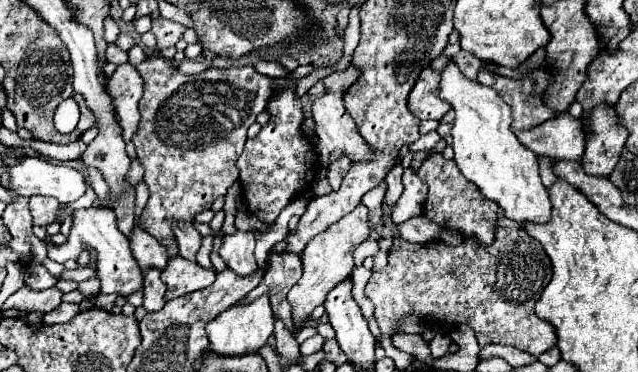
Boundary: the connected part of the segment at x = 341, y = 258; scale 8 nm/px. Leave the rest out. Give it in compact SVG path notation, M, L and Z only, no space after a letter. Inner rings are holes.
M358 205L352 213L344 215L338 223L334 223L332 227L328 227L324 233L316 235L306 249L302 251L300 259L302 259L302 277L298 279L298 283L290 289L288 293L288 303L292 305L292 321L296 323L296 331L306 327L310 321L310 313L324 303L328 291L344 281L354 267L354 259L352 253L354 249L370 235L370 225L368 225L368 209L364 205Z

